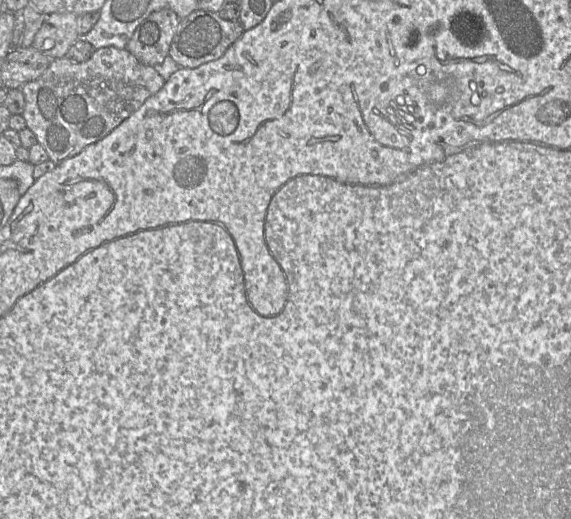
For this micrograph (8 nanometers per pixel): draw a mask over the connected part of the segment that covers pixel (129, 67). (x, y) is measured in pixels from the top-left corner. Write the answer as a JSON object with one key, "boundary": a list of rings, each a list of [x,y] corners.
{"boundary":[[[103,47],[96,49],[84,62],[74,62],[66,57],[54,59],[39,78],[23,84],[20,88],[25,97],[22,116],[26,127],[35,134],[49,159],[57,165],[107,136],[139,109],[146,99],[157,93],[165,82],[154,67],[141,63],[127,49]]]}

